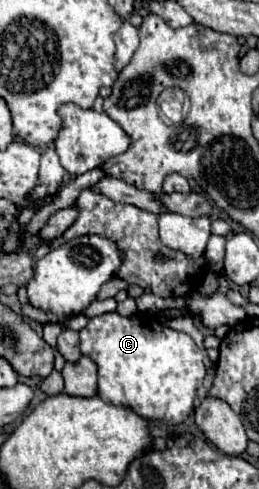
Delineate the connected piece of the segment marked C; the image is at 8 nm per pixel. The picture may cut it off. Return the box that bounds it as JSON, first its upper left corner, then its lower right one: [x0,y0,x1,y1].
[80,312,206,422]

